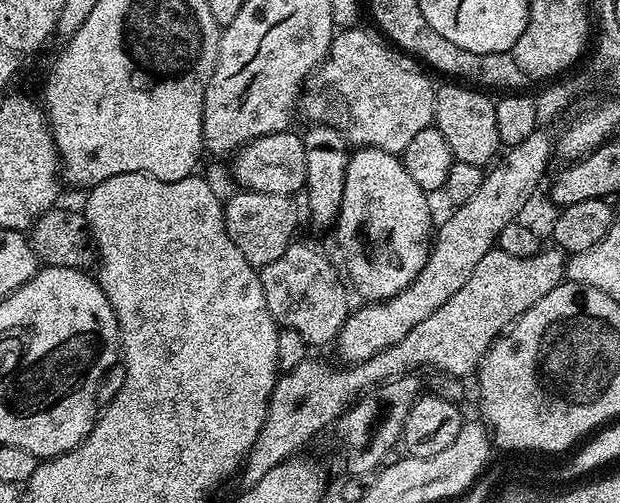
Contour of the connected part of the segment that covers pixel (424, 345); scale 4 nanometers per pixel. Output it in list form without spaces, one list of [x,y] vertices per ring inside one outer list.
[[[497,247],[488,251],[480,263],[476,263],[476,271],[468,275],[468,283],[444,303],[444,307],[432,311],[424,323],[416,323],[400,343],[372,355],[372,359],[362,361],[359,365],[347,364],[346,369],[337,369],[334,365],[329,365],[326,361],[314,361],[307,359],[300,363],[300,367],[292,367],[285,370],[274,382],[274,390],[270,396],[270,406],[266,408],[266,418],[260,427],[260,435],[256,439],[254,446],[250,448],[250,454],[240,470],[243,486],[249,487],[260,483],[272,467],[279,465],[281,461],[288,461],[299,452],[301,445],[306,445],[321,429],[326,429],[335,424],[338,418],[362,396],[363,393],[374,388],[375,385],[383,381],[392,381],[395,377],[404,377],[413,374],[414,369],[422,369],[425,365],[434,371],[450,373],[453,377],[469,378],[486,358],[486,352],[493,347],[495,341],[514,324],[518,318],[528,311],[528,307],[535,305],[548,291],[552,291],[557,285],[561,285],[564,280],[564,270],[568,260],[567,254],[557,247],[543,248],[536,255],[528,259],[516,259],[516,255],[504,255]]]

